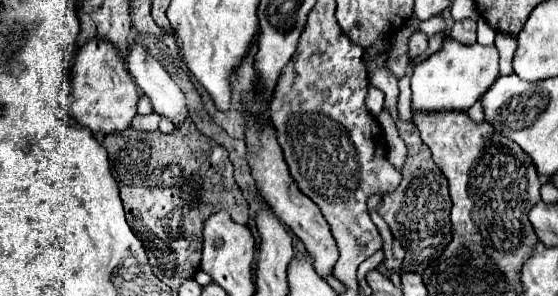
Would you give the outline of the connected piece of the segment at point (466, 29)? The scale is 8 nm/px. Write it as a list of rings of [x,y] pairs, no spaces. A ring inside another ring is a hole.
[[[460,20],[454,22],[450,36],[462,44],[474,44],[476,42],[476,22],[474,20]]]

